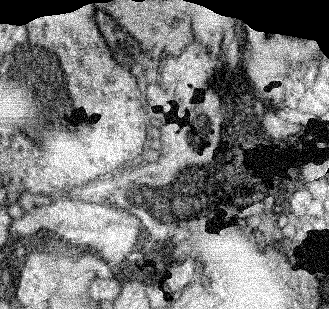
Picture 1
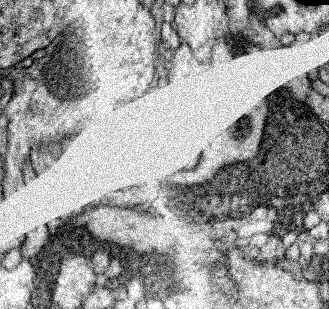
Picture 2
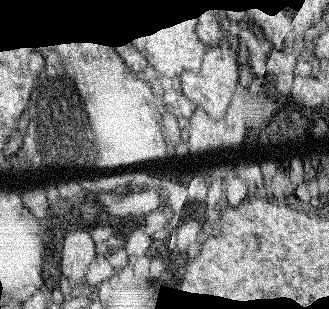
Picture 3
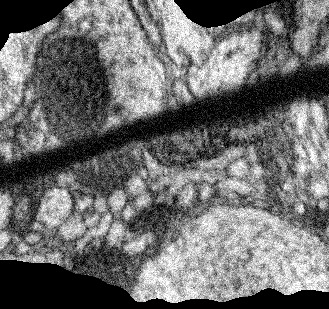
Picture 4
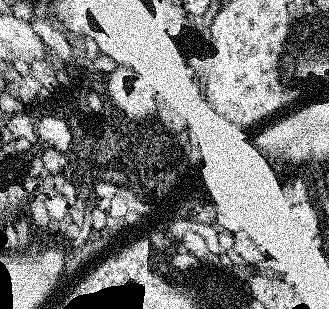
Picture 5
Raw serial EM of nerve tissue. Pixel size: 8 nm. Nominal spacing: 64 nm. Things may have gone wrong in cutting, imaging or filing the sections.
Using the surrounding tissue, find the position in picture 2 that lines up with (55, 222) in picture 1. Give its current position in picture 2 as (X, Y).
(87, 223)

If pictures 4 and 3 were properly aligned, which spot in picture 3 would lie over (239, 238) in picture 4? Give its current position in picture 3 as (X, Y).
(269, 234)

